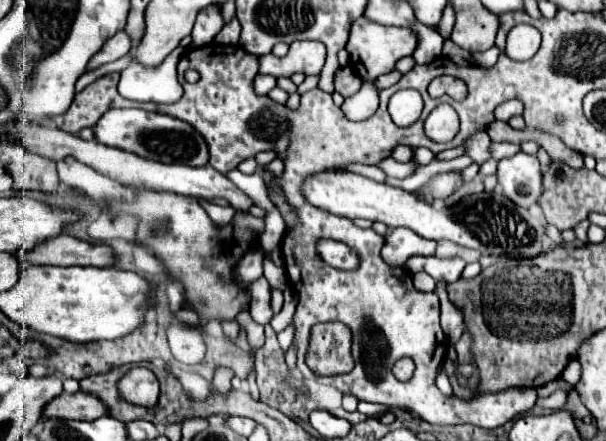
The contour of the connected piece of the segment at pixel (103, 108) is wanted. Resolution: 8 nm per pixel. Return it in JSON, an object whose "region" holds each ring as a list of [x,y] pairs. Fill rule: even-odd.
{"region":[[[110,73],[106,77],[96,79],[84,91],[76,93],[70,109],[60,117],[52,117],[52,123],[58,129],[76,135],[84,127],[94,127],[96,121],[112,107],[140,105],[120,97],[120,93],[116,91],[116,81],[118,81],[118,73]]]}

